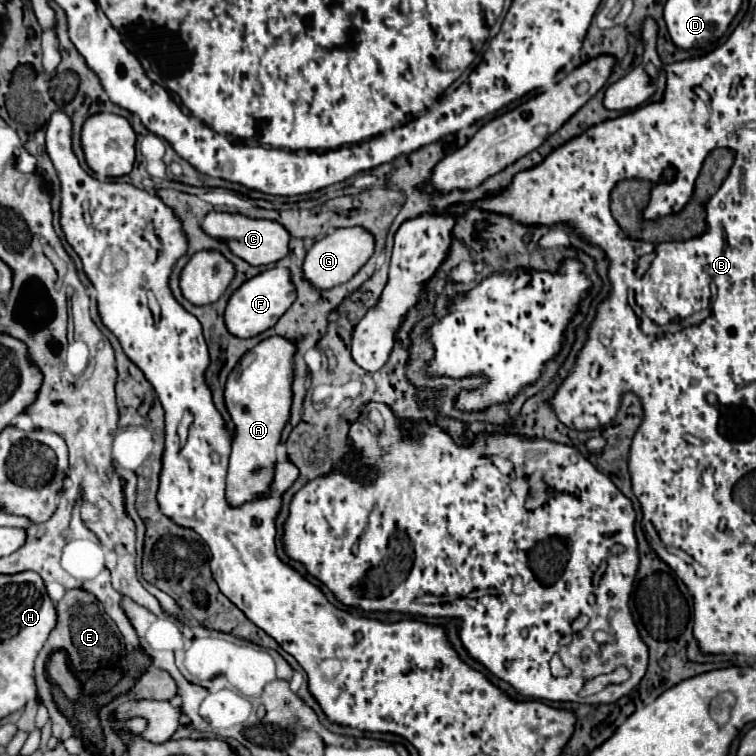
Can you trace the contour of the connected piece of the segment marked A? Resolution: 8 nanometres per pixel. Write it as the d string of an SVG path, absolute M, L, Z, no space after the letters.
M269 337L249 349L241 363L229 373L225 383L225 407L231 415L235 435L231 443L227 473L227 503L241 507L247 501L265 497L273 483L273 467L277 465L275 447L289 419L291 379L293 379L295 343L283 337Z

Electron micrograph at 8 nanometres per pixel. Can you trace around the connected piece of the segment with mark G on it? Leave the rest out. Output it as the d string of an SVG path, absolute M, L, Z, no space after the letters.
M349 227L349 229L335 229L331 235L323 237L321 241L315 241L315 245L307 251L303 261L303 275L305 279L317 287L317 289L331 289L345 281L349 281L373 255L375 241L373 237L361 229L361 227Z

